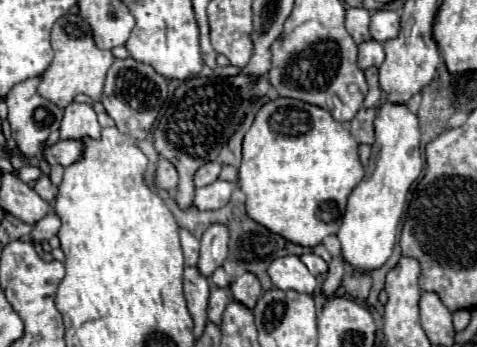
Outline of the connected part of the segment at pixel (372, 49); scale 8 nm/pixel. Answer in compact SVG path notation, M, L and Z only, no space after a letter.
M376 40L360 42L358 44L358 66L360 70L366 70L370 66L380 66L384 62L384 48Z

